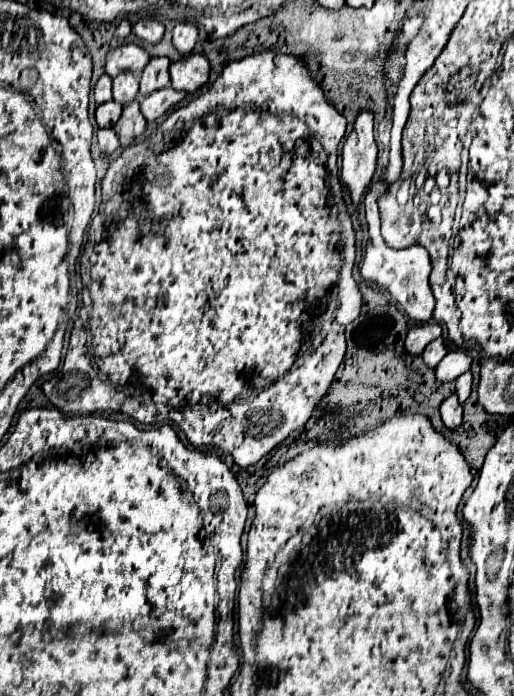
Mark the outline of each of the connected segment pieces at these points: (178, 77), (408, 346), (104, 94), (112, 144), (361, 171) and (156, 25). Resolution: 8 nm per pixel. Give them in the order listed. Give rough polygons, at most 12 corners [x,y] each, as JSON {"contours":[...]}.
{"contours":[[[188,54],[170,66],[170,84],[194,94],[208,82],[210,62]],[[436,322],[408,332],[404,350],[418,356],[442,334]],[[104,74],[94,86],[96,104],[112,100],[112,78]],[[112,128],[96,132],[98,148],[110,156],[120,148],[118,136]],[[372,114],[342,148],[342,180],[358,210],[376,170]],[[154,18],[134,26],[134,34],[148,44],[158,44],[164,26]]]}

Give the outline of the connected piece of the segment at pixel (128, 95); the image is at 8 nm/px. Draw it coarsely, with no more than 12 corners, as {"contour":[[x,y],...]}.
{"contour":[[124,72],[114,78],[114,100],[128,106],[138,96],[140,76]]}

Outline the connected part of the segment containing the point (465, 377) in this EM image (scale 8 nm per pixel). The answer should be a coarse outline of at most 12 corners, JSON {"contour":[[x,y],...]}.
{"contour":[[464,372],[456,380],[456,396],[464,404],[472,390],[472,374]]}

